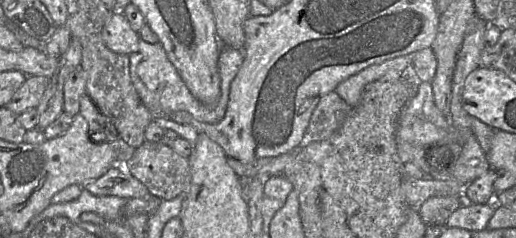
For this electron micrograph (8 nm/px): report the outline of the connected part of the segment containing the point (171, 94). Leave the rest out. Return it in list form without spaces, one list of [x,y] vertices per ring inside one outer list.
[[[140,39],[138,50],[129,54],[130,78],[144,106],[149,110],[152,121],[156,122],[164,130],[173,130],[179,137],[186,139],[192,148],[195,147],[199,133],[189,125],[182,125],[171,121],[168,116],[173,111],[186,111],[196,121],[216,124],[220,122],[226,110],[223,110],[223,101],[219,100],[213,105],[207,105],[199,101],[190,92],[180,74],[169,60],[167,53],[160,43],[150,43]]]

